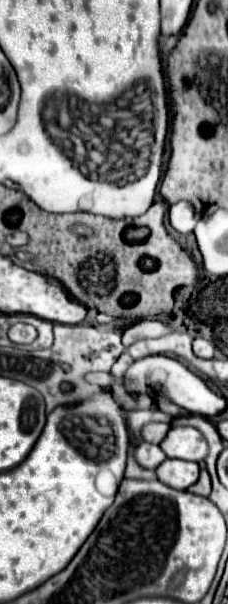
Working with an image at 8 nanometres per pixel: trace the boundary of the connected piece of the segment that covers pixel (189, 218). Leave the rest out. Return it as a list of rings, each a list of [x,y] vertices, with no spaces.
[[[186,200],[176,202],[170,206],[170,224],[180,232],[180,234],[190,234],[196,224],[196,212],[194,206]]]

